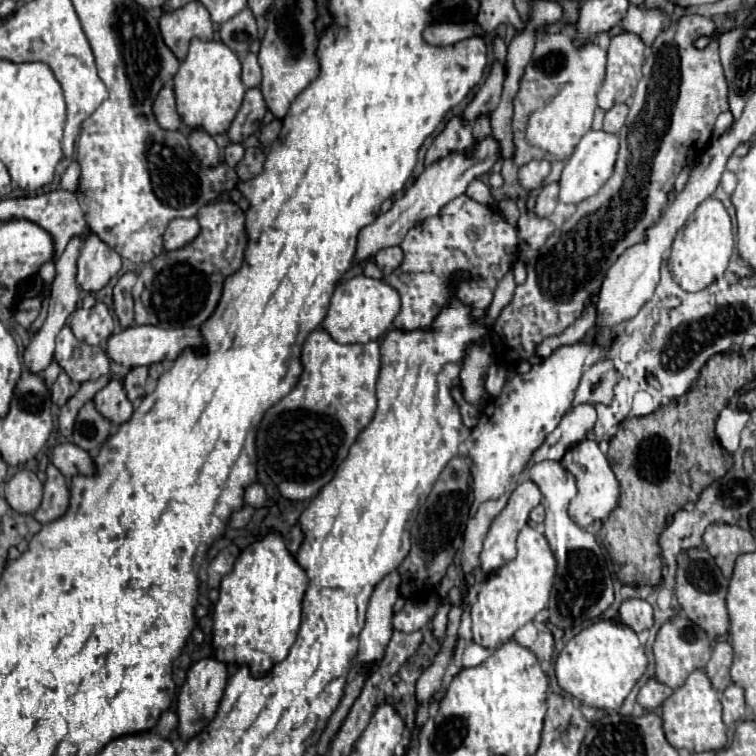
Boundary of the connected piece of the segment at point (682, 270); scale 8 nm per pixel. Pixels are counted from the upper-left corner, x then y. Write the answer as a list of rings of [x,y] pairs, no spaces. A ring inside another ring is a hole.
[[[717,199],[703,201],[697,211],[687,219],[685,227],[677,231],[671,257],[669,257],[669,271],[673,279],[679,283],[685,291],[701,291],[709,287],[727,267],[729,257],[733,253],[733,229],[731,229],[731,217],[725,211],[723,203]]]

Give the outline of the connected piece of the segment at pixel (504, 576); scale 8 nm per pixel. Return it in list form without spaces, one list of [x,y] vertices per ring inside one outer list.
[[[523,527],[517,537],[517,557],[487,577],[479,589],[477,601],[471,607],[473,641],[485,649],[495,649],[495,645],[509,641],[517,629],[533,621],[533,617],[545,609],[553,587],[553,577],[555,557],[547,539],[533,527]]]

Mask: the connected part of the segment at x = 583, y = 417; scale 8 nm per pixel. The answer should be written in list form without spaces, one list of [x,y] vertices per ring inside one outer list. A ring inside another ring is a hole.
[[[575,405],[557,425],[557,429],[553,433],[549,433],[549,439],[545,439],[545,443],[533,453],[533,463],[539,461],[559,461],[565,451],[569,451],[571,447],[575,447],[579,441],[585,439],[585,435],[593,429],[597,419],[595,407],[593,405]]]

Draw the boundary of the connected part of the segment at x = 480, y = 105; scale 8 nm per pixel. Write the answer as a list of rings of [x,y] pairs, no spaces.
[[[495,63],[493,69],[491,69],[491,75],[483,83],[483,87],[477,91],[475,99],[463,111],[463,119],[465,121],[475,121],[477,117],[491,115],[491,111],[495,111],[495,107],[501,101],[503,81],[505,81],[505,69],[503,69],[503,65]]]

